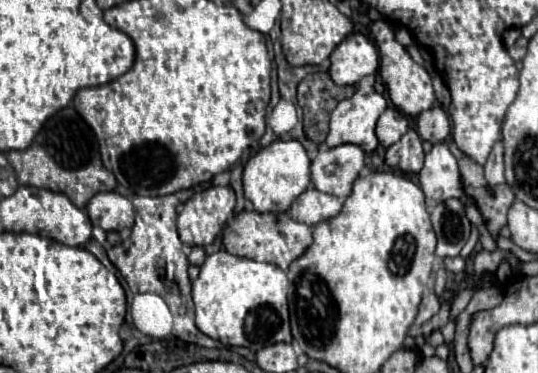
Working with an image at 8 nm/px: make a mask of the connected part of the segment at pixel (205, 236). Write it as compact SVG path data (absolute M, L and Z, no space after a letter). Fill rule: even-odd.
M210 187L194 193L192 199L184 203L184 211L178 215L180 241L188 247L210 245L226 225L234 205L236 195L232 187Z

